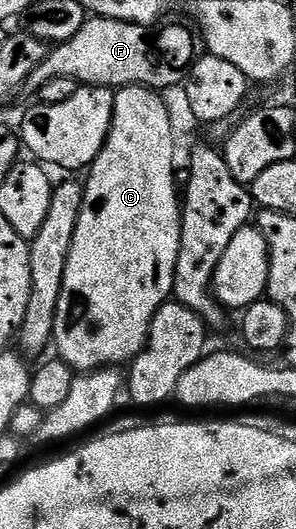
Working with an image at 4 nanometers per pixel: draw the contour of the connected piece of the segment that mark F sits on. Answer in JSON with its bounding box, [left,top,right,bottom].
[27,17,202,92]

